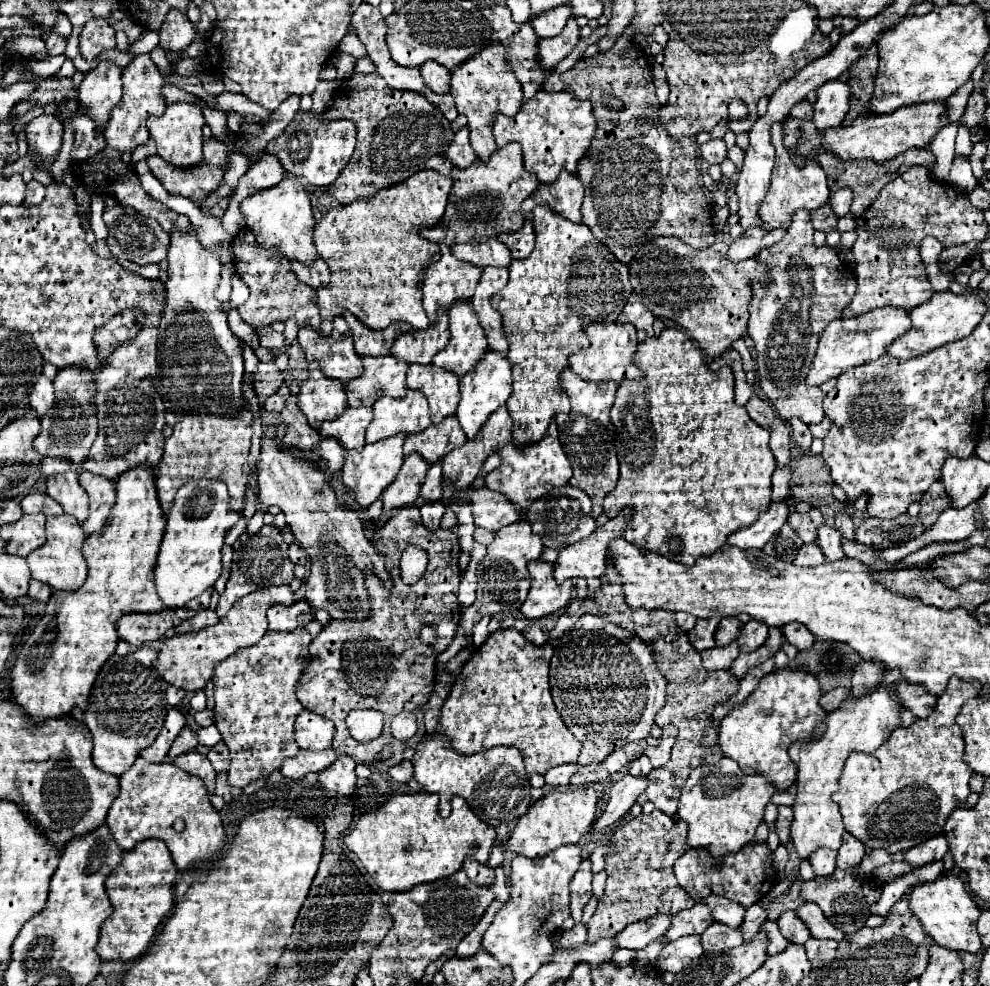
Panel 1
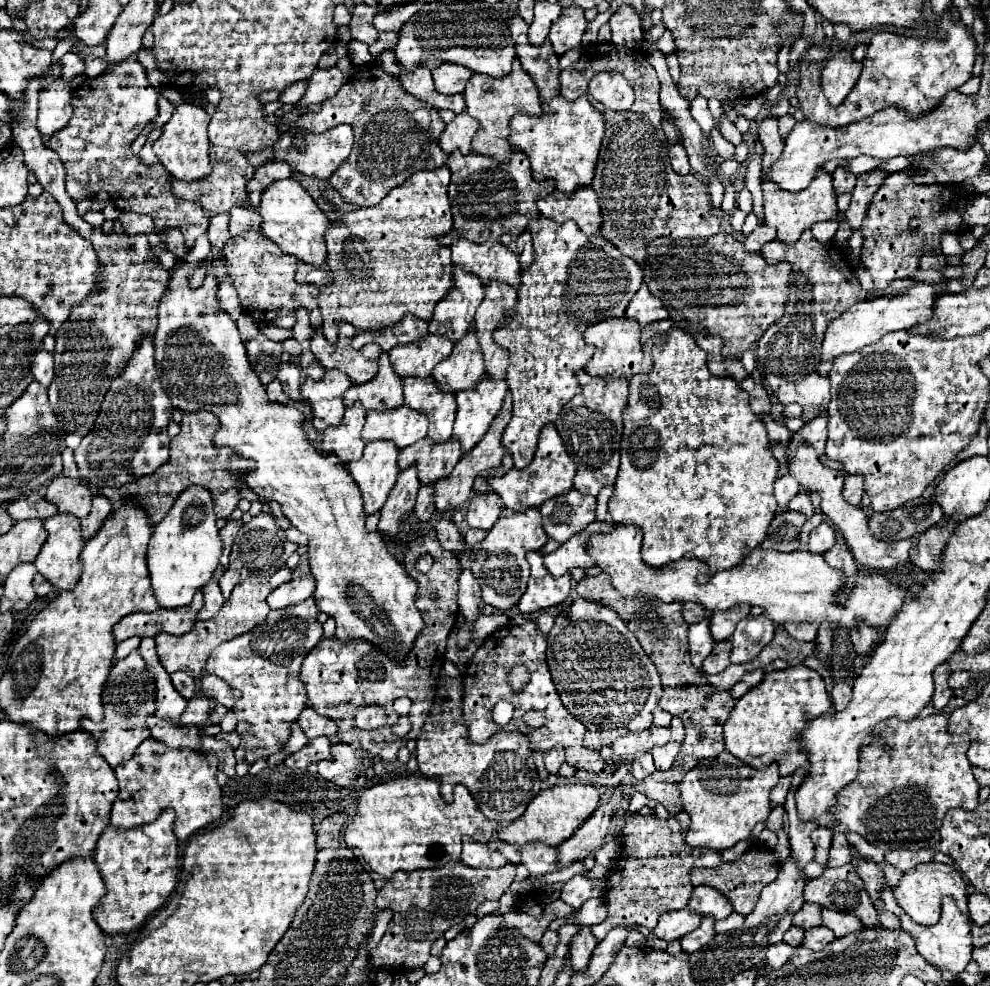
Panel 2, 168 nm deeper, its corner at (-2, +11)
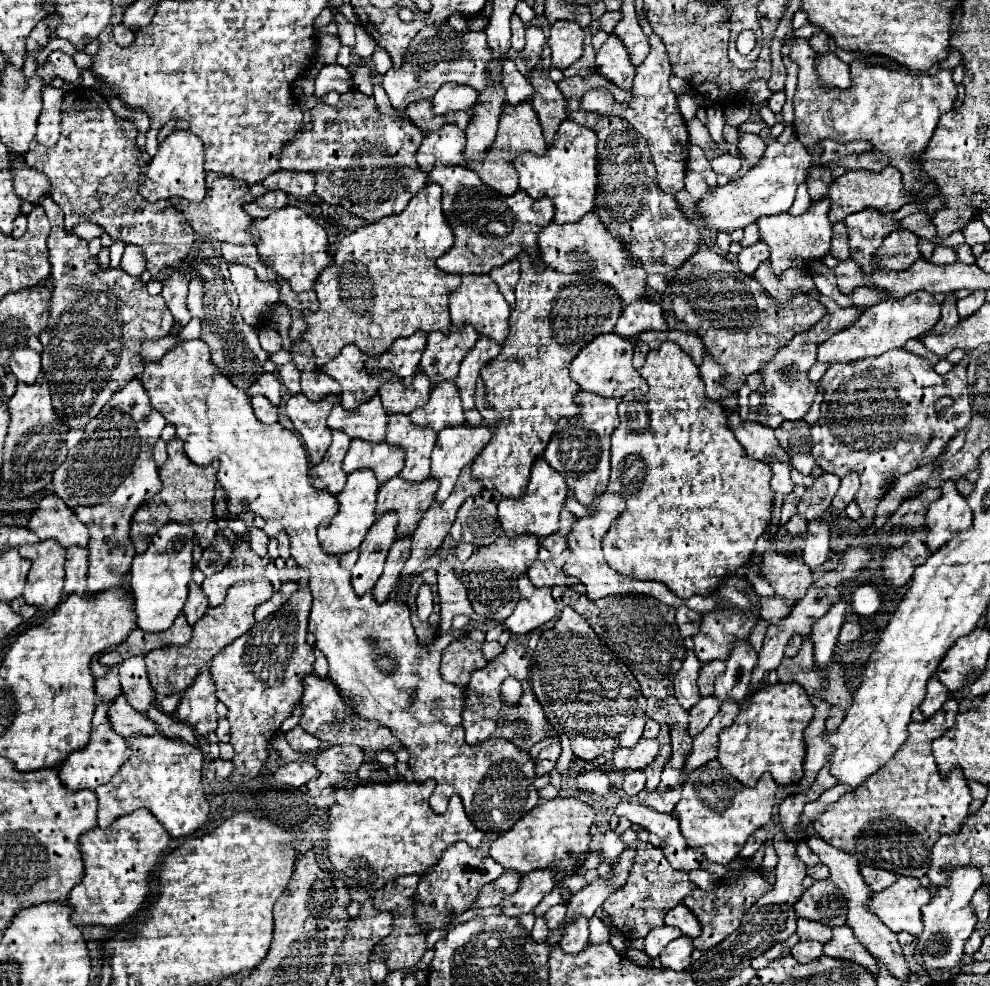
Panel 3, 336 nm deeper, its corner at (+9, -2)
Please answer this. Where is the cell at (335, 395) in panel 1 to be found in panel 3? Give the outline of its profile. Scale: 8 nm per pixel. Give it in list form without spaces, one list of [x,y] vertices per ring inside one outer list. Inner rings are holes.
[[[295,394],[287,400],[285,412],[293,422],[293,428],[303,436],[303,442],[313,464],[321,462],[331,444],[331,430],[325,420],[335,402],[337,402],[335,394],[329,394],[319,402],[309,400],[305,394]]]

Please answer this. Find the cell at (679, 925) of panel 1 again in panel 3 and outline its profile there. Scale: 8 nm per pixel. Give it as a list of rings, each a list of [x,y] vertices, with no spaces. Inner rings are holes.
[[[661,926],[661,928],[653,928],[649,932],[649,936],[645,936],[645,954],[651,958],[657,958],[661,954],[661,950],[675,938],[679,938],[681,932],[677,932],[677,928],[673,926]]]

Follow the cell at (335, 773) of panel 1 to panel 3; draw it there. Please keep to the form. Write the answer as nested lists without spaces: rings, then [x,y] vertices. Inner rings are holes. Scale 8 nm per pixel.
[[[353,744],[329,746],[319,752],[315,758],[315,766],[321,772],[319,778],[309,780],[307,790],[319,808],[333,806],[333,792],[339,786],[347,786],[349,790],[357,784],[357,768],[363,764],[363,752]]]

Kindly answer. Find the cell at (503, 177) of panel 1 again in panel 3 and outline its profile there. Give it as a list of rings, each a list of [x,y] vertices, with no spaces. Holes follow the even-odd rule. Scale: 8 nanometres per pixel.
[[[435,164],[435,168],[429,172],[429,180],[435,180],[443,188],[443,214],[455,234],[453,248],[435,260],[437,268],[445,272],[455,272],[455,274],[481,274],[517,258],[517,254],[521,252],[537,254],[537,234],[543,226],[547,226],[553,220],[553,212],[555,212],[553,202],[549,198],[541,198],[539,202],[539,200],[529,198],[521,190],[517,190],[511,196],[501,196],[499,192],[483,184],[477,172],[463,168],[463,166]]]

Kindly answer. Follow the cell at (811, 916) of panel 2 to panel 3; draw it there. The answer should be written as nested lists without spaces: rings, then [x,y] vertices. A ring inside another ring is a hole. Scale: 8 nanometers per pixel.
[[[797,918],[797,936],[801,940],[815,940],[815,942],[825,944],[825,940],[829,940],[829,936],[831,936],[831,928],[821,922]]]

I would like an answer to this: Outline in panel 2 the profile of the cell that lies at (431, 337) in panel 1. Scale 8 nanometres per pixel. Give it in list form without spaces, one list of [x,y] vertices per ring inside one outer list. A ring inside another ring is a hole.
[[[428,335],[416,343],[394,347],[388,357],[398,377],[426,379],[440,361],[448,359],[450,353],[452,343],[448,343],[448,339],[440,339],[440,335]]]

